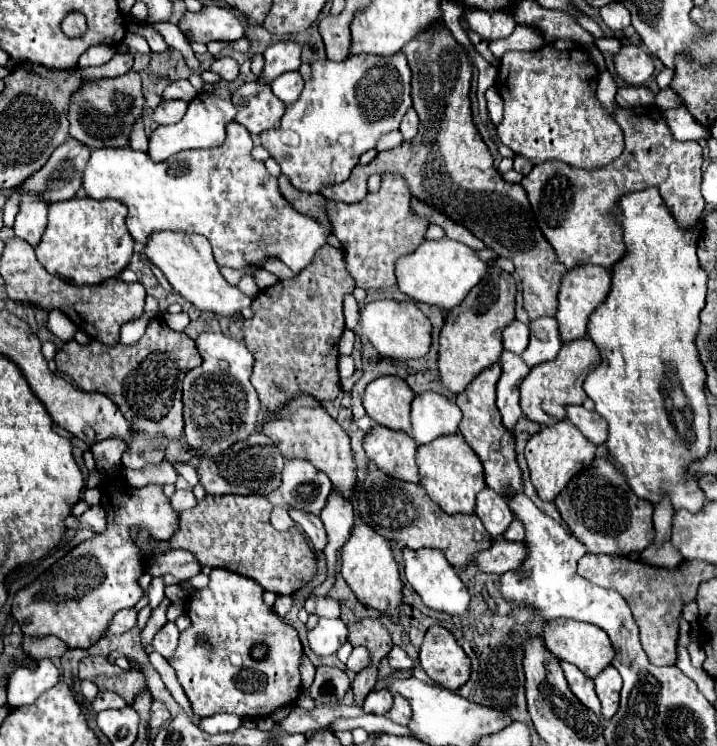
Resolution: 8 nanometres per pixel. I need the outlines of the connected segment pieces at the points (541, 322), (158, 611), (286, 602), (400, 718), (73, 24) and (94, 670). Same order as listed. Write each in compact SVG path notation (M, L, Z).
M540 317L530 323L530 343L522 353L522 359L528 367L534 367L542 361L552 361L562 347L558 333L558 321L554 317Z
M166 597L166 599L152 611L152 615L150 615L150 619L148 619L148 623L146 623L144 631L142 631L142 643L144 643L144 645L150 645L154 633L166 625L166 609L168 609L168 605L170 605L170 599Z
M278 597L276 603L274 603L274 611L278 617L284 617L294 605L294 597Z
M394 695L394 705L388 711L388 717L398 723L398 725L408 725L410 717L412 717L412 709L408 705L408 701L404 701L402 695Z
M70 13L65 19L68 19L62 23L62 29L64 32L68 32L68 35L72 35L72 38L80 37L87 31L86 17L81 13Z
M102 655L86 657L80 661L80 679L96 683L100 691L108 689L118 693L126 701L126 705L134 705L136 695L148 689L148 681L142 671L138 669L124 671Z

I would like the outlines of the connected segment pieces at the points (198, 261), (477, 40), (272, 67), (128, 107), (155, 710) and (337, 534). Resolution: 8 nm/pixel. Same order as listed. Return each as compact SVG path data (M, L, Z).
M160 231L148 239L148 245L144 249L144 255L162 269L166 279L170 281L172 289L180 293L184 299L188 299L192 305L196 305L200 311L210 311L224 317L234 317L240 313L240 309L250 307L252 299L246 297L236 285L230 285L214 261L210 243L202 235L186 235L186 233L168 233Z
M469 32L468 36L473 43L475 49L483 56L483 58L494 66L498 66L499 60L492 55L491 51L488 49L488 42L481 39L476 33Z
M278 41L270 45L264 53L266 65L258 77L264 83L270 83L276 75L286 71L296 71L300 67L300 45L296 41Z
M128 71L126 75L114 79L100 79L94 83L84 83L80 91L72 97L72 107L68 113L70 133L80 143L90 149L98 147L130 147L130 133L138 119L144 117L144 95L140 75Z
M152 701L150 717L148 717L148 727L150 727L150 729L158 729L158 727L162 727L168 719L170 719L170 713L168 713L168 709L164 707L164 703Z
M332 491L326 507L320 513L320 519L326 527L326 533L328 533L328 545L324 549L324 557L328 563L328 579L326 579L326 583L318 585L312 591L312 595L328 595L330 587L334 585L334 567L338 561L336 553L350 537L350 531L354 525L354 507L352 507L350 499L346 499L338 491Z

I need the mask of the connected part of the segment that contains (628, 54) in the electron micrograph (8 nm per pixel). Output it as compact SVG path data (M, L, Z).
M634 45L622 47L620 53L614 57L614 65L616 65L618 75L628 85L644 85L654 73L652 57Z

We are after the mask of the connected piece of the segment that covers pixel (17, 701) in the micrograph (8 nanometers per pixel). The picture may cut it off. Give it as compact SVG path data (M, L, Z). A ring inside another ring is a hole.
M44 659L36 669L18 667L8 679L8 705L30 705L44 689L50 689L58 681L58 669L52 661Z

